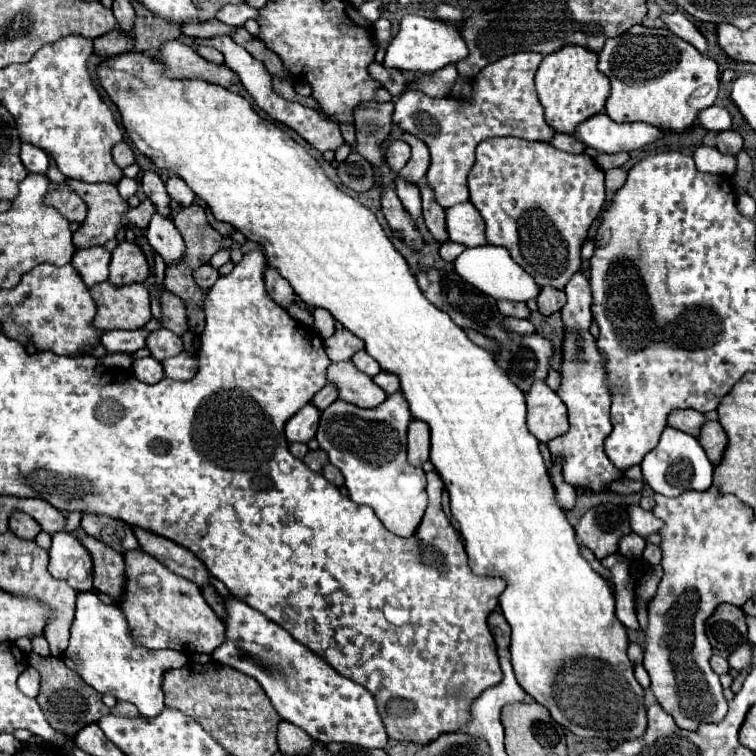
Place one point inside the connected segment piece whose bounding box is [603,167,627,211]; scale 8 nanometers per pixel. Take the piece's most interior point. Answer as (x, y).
(614, 178)

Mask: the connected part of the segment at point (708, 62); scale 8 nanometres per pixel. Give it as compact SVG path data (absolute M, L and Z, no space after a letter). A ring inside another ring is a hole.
M635 25L627 33L607 39L599 53L599 71L615 73L609 77L611 97L605 105L605 113L613 121L643 121L669 133L687 133L695 125L697 113L711 107L719 91L717 63L669 29Z

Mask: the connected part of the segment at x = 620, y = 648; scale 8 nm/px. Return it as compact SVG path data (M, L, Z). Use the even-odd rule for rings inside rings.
M127 51L115 57L107 57L99 63L97 67L97 77L101 87L105 89L105 93L109 95L109 99L117 105L119 113L121 113L121 121L123 127L129 135L129 139L135 143L135 147L147 155L155 167L159 169L167 169L173 171L175 175L179 175L191 189L193 193L203 199L211 213L215 215L217 221L225 221L231 223L235 229L239 229L249 241L259 243L265 249L265 257L267 263L275 269L279 269L279 273L291 283L293 291L301 297L303 303L313 305L313 307L323 307L329 309L333 313L333 317L351 333L355 333L359 339L365 341L365 351L377 359L377 363L381 365L383 371L395 373L401 379L401 391L409 403L411 415L415 419L421 419L429 425L431 429L431 463L435 465L435 469L439 471L449 497L451 497L451 515L453 519L459 523L459 531L463 535L465 541L465 549L467 555L471 557L471 571L477 575L493 575L493 577L503 577L507 581L507 589L501 593L499 597L499 605L503 609L505 619L509 621L513 633L511 633L511 663L515 667L515 677L519 681L519 685L541 705L545 705L545 709L551 713L551 717L565 729L569 729L571 733L579 735L579 737L599 737L599 739L611 739L617 743L641 737L647 729L647 709L643 705L643 687L637 683L635 675L633 675L633 663L627 657L627 629L623 627L623 623L617 619L615 615L615 597L611 593L609 583L591 569L591 565L585 561L585 557L579 551L579 545L575 541L575 531L569 525L565 513L557 507L555 503L555 493L553 487L547 479L547 467L543 463L541 451L539 451L539 441L529 433L527 423L525 423L525 395L517 389L517 385L513 385L509 381L509 377L503 373L503 369L499 369L499 365L493 361L493 355L481 347L477 347L475 343L469 341L469 337L465 335L465 331L461 327L457 327L451 317L447 313L443 313L441 309L437 309L417 287L417 281L407 265L407 261L397 253L397 249L393 247L393 243L389 241L389 237L385 235L383 227L379 225L375 213L371 213L365 205L361 205L359 201L355 201L353 197L345 195L341 189L335 187L335 183L323 173L323 169L317 165L317 161L297 143L293 141L283 129L275 127L273 123L269 123L267 119L259 117L259 113L251 107L251 103L237 95L231 93L229 89L203 81L203 79L171 79L165 75L165 67L161 61L157 61L153 55L145 55L145 53L137 53L137 51Z

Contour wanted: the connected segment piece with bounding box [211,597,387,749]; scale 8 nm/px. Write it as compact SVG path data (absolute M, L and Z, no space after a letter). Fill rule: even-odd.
M237 597L225 601L227 639L211 657L259 681L281 719L301 727L321 743L353 743L365 749L383 749L387 733L375 707L373 695L355 681L339 675L311 649L295 641L283 627L269 621Z

